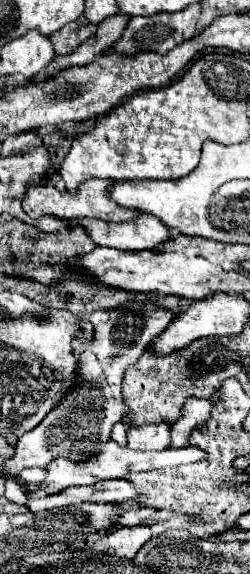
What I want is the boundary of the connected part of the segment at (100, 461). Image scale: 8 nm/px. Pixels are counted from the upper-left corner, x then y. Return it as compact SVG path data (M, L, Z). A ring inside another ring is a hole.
M108 438L108 442L100 448L100 452L96 452L88 460L74 462L74 460L56 456L46 466L46 478L44 478L44 482L40 482L40 486L46 488L48 494L56 494L56 492L60 492L68 486L76 486L76 484L94 484L94 482L102 482L102 480L122 478L128 472L146 472L146 470L154 470L154 468L170 468L170 466L192 464L192 462L200 462L200 460L202 460L202 450L190 448L190 446L188 448L176 448L176 450L162 450L162 452L138 452L138 450L122 448L112 438Z

